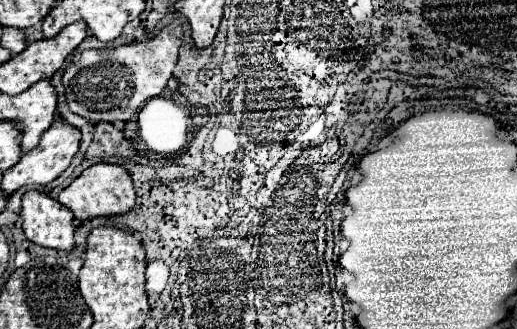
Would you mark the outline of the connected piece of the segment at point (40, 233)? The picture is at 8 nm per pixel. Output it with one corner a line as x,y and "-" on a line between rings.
28,191
22,197
22,229
26,239
52,249
66,249
74,247
74,217
72,213
60,205
58,201
50,199
46,193

